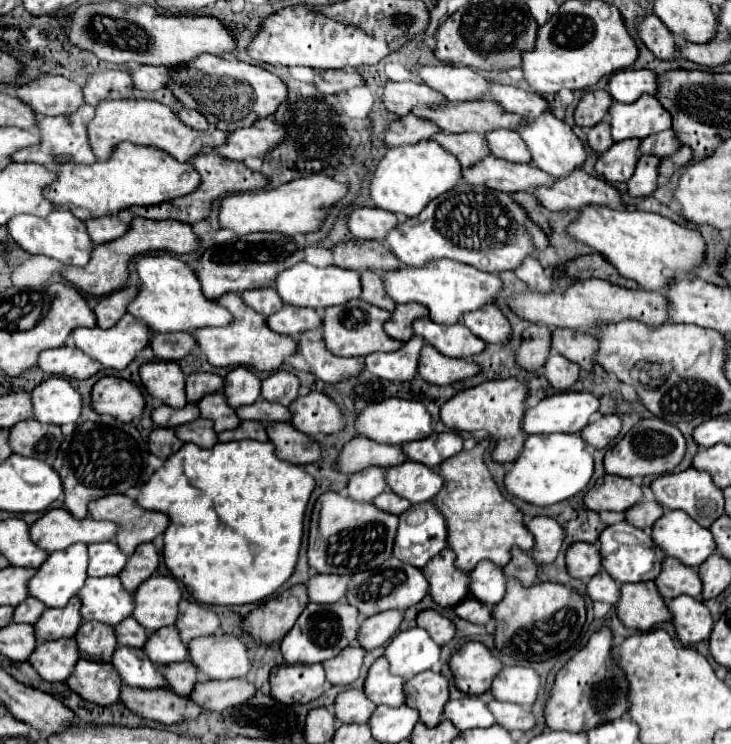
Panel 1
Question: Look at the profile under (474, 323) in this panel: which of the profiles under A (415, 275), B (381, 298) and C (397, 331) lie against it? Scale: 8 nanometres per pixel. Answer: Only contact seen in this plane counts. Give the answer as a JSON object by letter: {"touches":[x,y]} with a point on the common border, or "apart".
{"A":{"touches":[475,310]},"B":"apart","C":"apart"}

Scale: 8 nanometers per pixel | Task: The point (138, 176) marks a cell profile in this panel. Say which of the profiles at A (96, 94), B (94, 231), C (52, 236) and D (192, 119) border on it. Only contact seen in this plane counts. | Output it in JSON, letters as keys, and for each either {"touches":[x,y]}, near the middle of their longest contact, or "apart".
{"A":"apart","B":{"touches":[106,214]},"C":{"touches":[70,212]},"D":"apart"}

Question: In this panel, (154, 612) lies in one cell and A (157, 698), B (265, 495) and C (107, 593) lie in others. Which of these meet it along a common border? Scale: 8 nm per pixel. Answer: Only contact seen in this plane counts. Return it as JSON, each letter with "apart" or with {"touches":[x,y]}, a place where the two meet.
{"A":"apart","B":{"touches":[175,578]},"C":{"touches":[134,604]}}

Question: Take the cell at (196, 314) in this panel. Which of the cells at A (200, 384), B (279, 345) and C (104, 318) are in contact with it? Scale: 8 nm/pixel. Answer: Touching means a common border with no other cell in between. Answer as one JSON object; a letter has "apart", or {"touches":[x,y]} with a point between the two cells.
{"A":"apart","B":{"touches":[218,325]},"C":{"touches":[132,299]}}

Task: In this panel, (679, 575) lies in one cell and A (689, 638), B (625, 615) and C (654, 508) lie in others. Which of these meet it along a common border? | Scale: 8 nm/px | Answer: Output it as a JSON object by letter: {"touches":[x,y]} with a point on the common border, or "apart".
{"A":{"touches":[685,594]},"B":{"touches":[659,592]},"C":"apart"}

